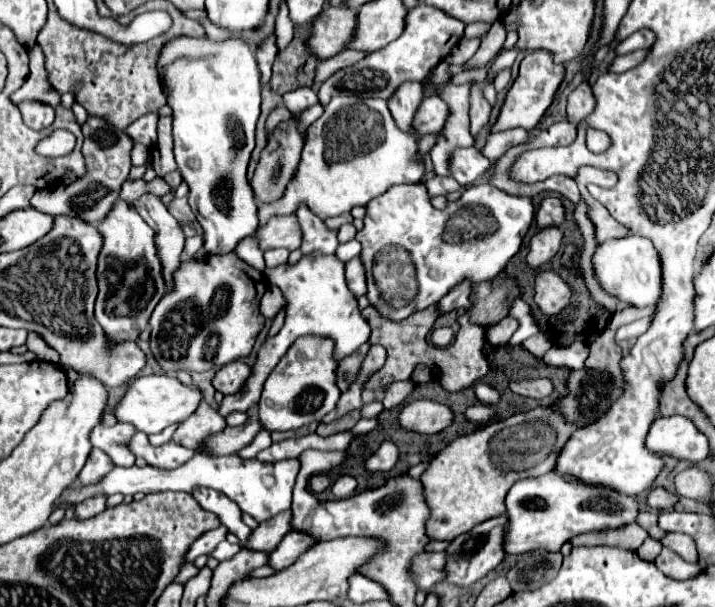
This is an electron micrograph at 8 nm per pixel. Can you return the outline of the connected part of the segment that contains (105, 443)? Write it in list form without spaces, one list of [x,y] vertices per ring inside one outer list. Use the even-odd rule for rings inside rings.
[[[119,422],[111,428],[99,424],[91,432],[91,444],[107,452],[115,462],[115,466],[133,466],[135,454],[127,448],[127,440],[131,440],[131,436],[135,436],[135,428],[131,428],[131,424]]]

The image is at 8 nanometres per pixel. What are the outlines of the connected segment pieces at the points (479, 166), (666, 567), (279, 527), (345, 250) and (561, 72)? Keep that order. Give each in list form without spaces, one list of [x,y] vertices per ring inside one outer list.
[[[459,148],[451,156],[451,176],[463,186],[477,184],[487,170],[491,168],[491,160],[487,160],[477,148]]]
[[[663,548],[663,552],[657,556],[655,560],[655,566],[667,574],[669,578],[675,578],[675,580],[687,580],[693,576],[693,572],[697,572],[697,568],[693,564],[687,564],[681,556],[675,556],[675,552]]]
[[[287,510],[287,512],[281,512],[279,516],[273,516],[271,520],[259,524],[259,528],[253,530],[245,548],[259,550],[259,552],[273,552],[273,548],[279,546],[279,540],[283,540],[283,536],[293,530],[291,516],[293,516],[291,510]]]
[[[353,239],[347,243],[339,244],[339,248],[337,248],[335,256],[337,256],[339,260],[343,260],[343,262],[349,262],[351,258],[359,256],[360,252],[361,243],[357,239]]]
[[[537,50],[537,52],[527,54],[525,60],[521,62],[517,80],[513,82],[511,90],[507,92],[505,104],[503,104],[501,114],[499,114],[499,118],[497,118],[491,132],[509,130],[509,128],[517,128],[517,126],[527,128],[527,130],[535,128],[539,124],[539,120],[543,118],[543,114],[547,112],[547,108],[553,104],[555,92],[557,92],[559,84],[563,82],[563,78],[565,78],[565,66],[557,66],[549,52]]]

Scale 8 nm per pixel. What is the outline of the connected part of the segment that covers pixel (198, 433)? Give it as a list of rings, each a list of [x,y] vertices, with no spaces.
[[[201,402],[201,406],[179,424],[177,432],[173,434],[173,442],[191,450],[199,450],[205,442],[205,436],[213,436],[223,428],[227,428],[225,418],[219,416],[207,402]]]

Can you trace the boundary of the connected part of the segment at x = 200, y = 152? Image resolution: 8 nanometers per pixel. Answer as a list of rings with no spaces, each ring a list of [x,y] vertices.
[[[175,38],[161,50],[159,74],[169,100],[167,104],[173,108],[175,160],[183,180],[189,186],[191,210],[205,230],[205,252],[233,252],[243,238],[255,234],[259,228],[259,210],[253,188],[247,180],[247,162],[255,146],[255,124],[261,104],[255,52],[237,38],[229,38],[225,42],[211,42],[209,38]]]

